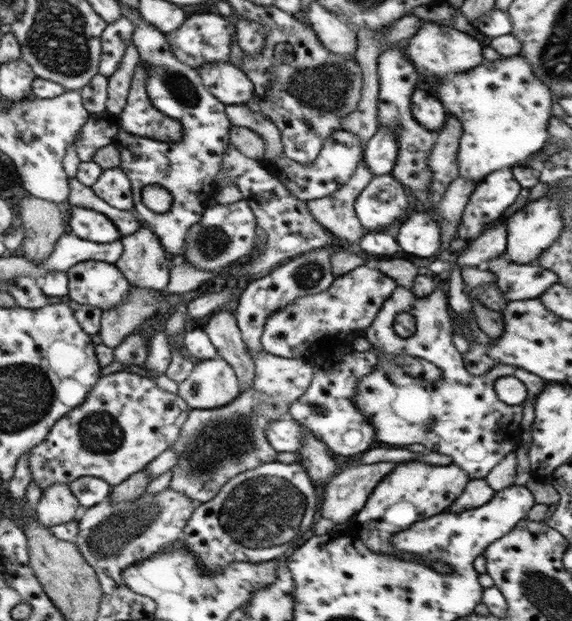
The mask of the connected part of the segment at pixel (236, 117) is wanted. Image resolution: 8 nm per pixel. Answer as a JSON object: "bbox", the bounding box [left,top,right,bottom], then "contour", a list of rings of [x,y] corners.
{"bbox":[225,104,283,160],"contour":[[[246,104],[225,106],[225,112],[231,125],[247,127],[268,140],[268,145],[265,149],[266,158],[275,160],[282,155],[283,144],[281,143],[281,133],[277,125],[274,125],[261,113],[252,111]]]}

